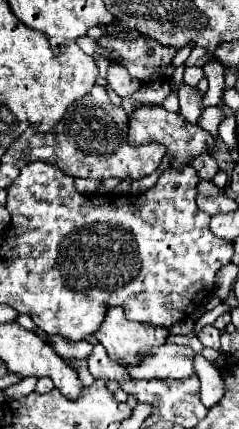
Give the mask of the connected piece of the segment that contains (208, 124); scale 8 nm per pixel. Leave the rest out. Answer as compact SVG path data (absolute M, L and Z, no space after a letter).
M215 106L207 108L207 110L201 112L201 116L199 116L199 126L201 126L203 130L207 130L209 134L213 134L213 136L217 136L217 126L219 126L221 122L223 122L223 114L221 114L221 110L215 108Z

